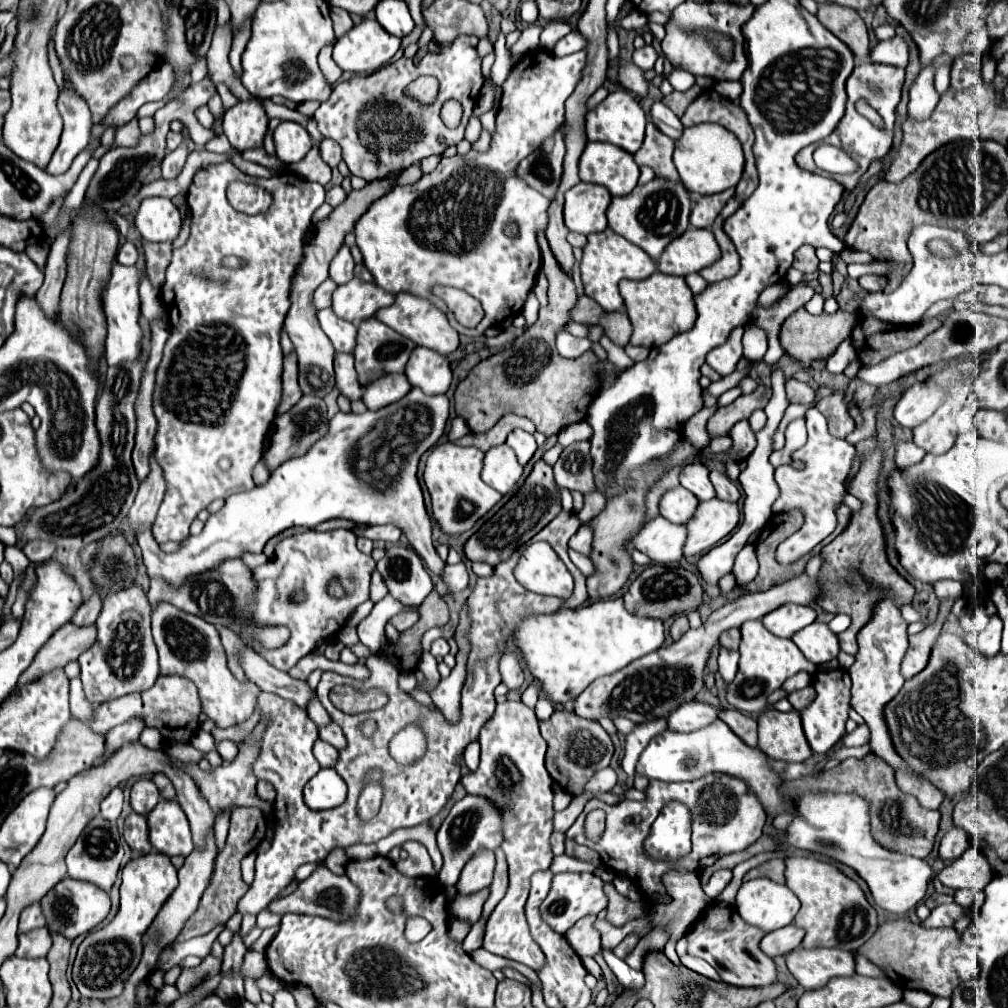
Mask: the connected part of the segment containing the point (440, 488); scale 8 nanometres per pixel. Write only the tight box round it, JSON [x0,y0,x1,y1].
[425,443,503,535]

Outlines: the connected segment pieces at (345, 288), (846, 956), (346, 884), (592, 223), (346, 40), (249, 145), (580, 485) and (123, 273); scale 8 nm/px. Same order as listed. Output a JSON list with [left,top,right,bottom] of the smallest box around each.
[[333,277,395,323],[787,947,855,989],[269,865,361,923],[565,183,611,233],[333,19,401,73],[223,99,267,151],[553,441,595,493],[101,261,143,365]]

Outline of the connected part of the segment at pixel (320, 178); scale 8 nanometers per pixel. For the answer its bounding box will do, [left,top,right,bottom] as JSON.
[289,145,331,185]

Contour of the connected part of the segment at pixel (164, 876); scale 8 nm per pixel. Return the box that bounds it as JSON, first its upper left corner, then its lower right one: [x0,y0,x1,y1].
[73,851,177,999]

